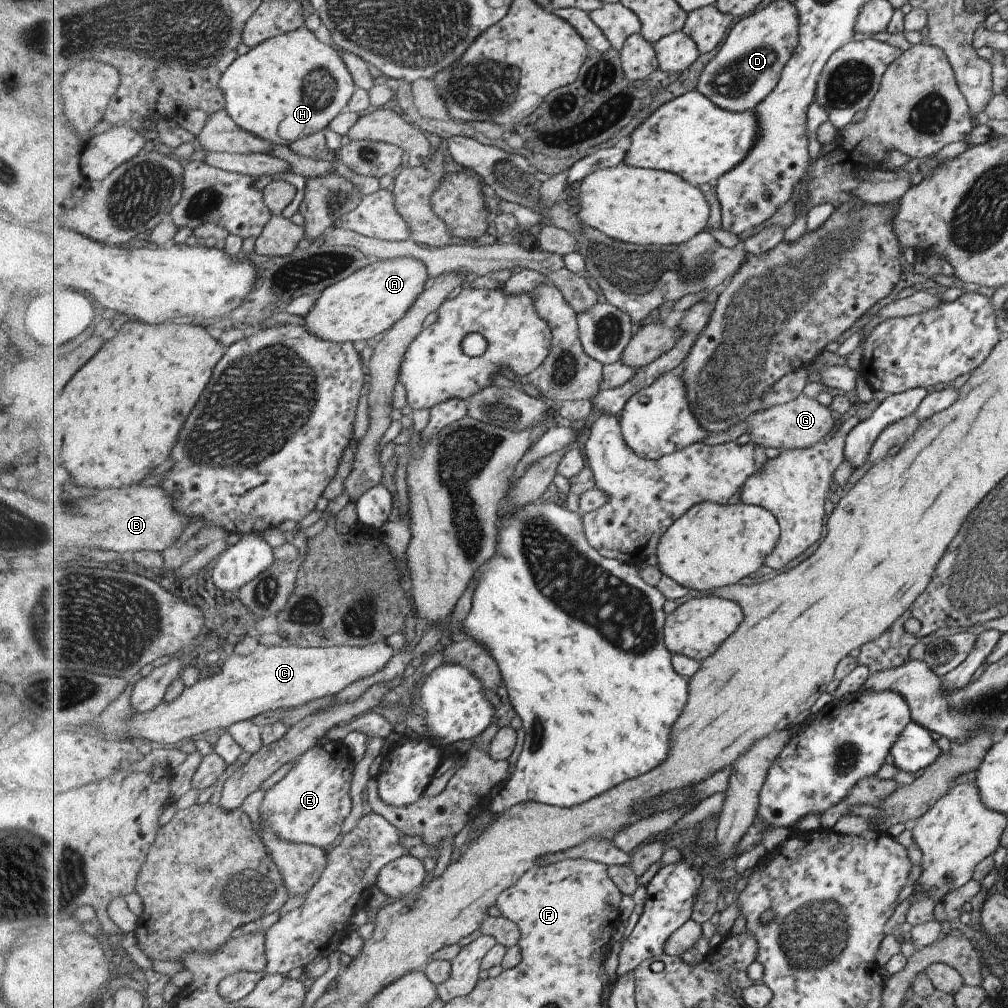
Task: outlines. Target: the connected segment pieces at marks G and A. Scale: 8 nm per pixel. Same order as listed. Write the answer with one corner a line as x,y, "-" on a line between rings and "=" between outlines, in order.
804,394
797,399
783,405
760,408
747,418
749,427
744,439
753,440
757,447
785,450
802,450
817,444
830,433
835,414
819,404
815,398
805,397
=
414,257
375,260
374,263
329,286
304,317
304,328
316,338
334,344
372,340
404,318
429,284
429,271

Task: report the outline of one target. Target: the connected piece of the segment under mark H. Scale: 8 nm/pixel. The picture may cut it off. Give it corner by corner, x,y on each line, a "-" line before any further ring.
303,26
299,28
299,30
271,38
263,42
260,46
251,48
245,55
238,56
236,62
226,71
226,74
223,74
221,90
223,95
226,96
226,110
240,128
277,145
289,146
292,142
297,140
297,138
309,137
310,135
324,131
326,126
329,126
329,122
333,122
339,114
347,110
351,98
353,97
353,92
355,92
355,85
354,76
351,75
350,68
346,66
344,58
339,56
339,52
337,52
332,45
323,44
309,28

